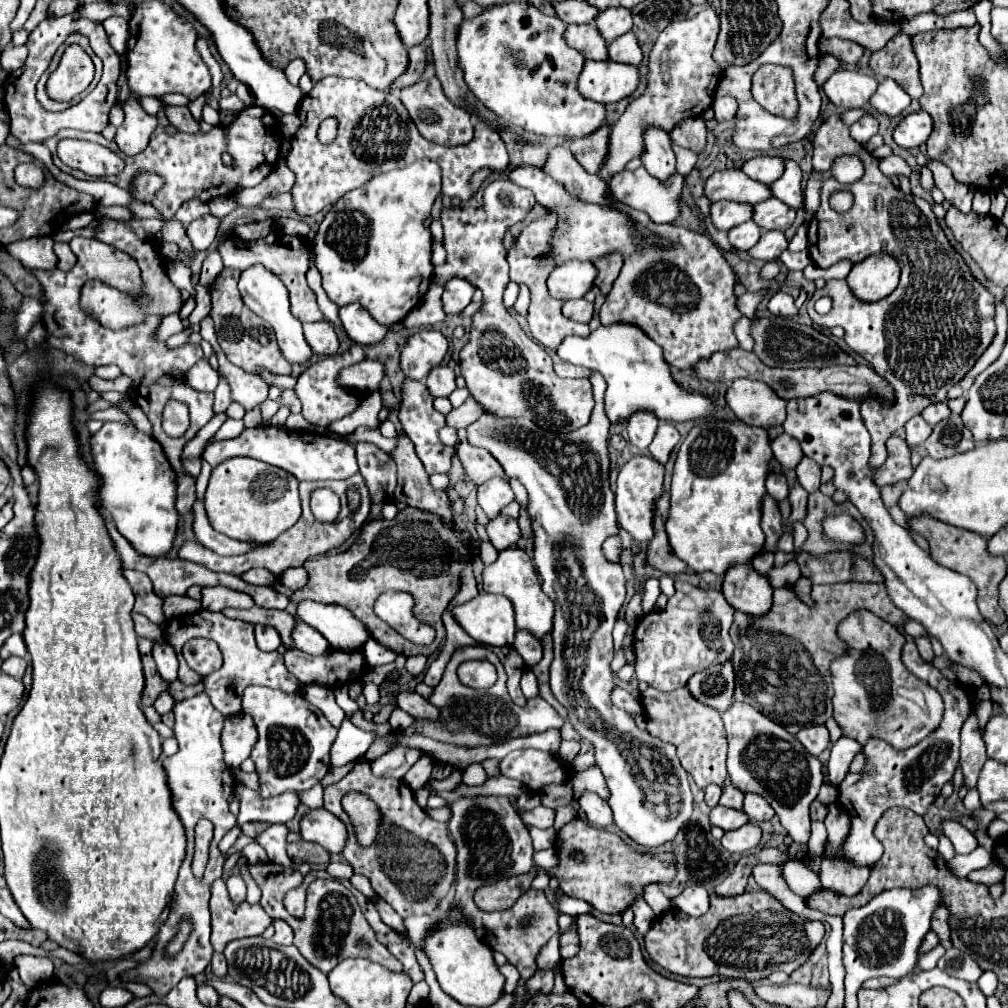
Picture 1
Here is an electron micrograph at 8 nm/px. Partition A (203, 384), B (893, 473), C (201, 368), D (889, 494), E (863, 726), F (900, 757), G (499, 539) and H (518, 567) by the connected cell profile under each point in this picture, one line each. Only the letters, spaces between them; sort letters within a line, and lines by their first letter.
A C
B
D
E
F
G
H

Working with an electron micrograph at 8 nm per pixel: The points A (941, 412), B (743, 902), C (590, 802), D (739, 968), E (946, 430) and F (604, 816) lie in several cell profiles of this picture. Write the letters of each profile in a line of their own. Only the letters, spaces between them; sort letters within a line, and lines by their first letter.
A
B D
C F
E

